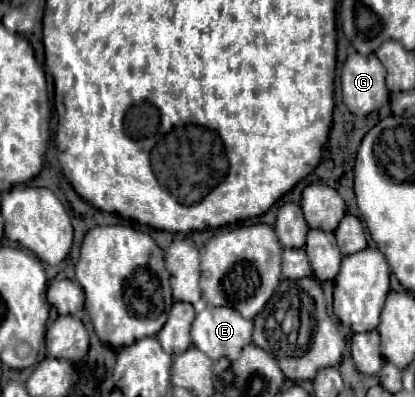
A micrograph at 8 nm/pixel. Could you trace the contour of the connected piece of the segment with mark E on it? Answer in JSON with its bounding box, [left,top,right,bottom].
[191,307,253,361]

